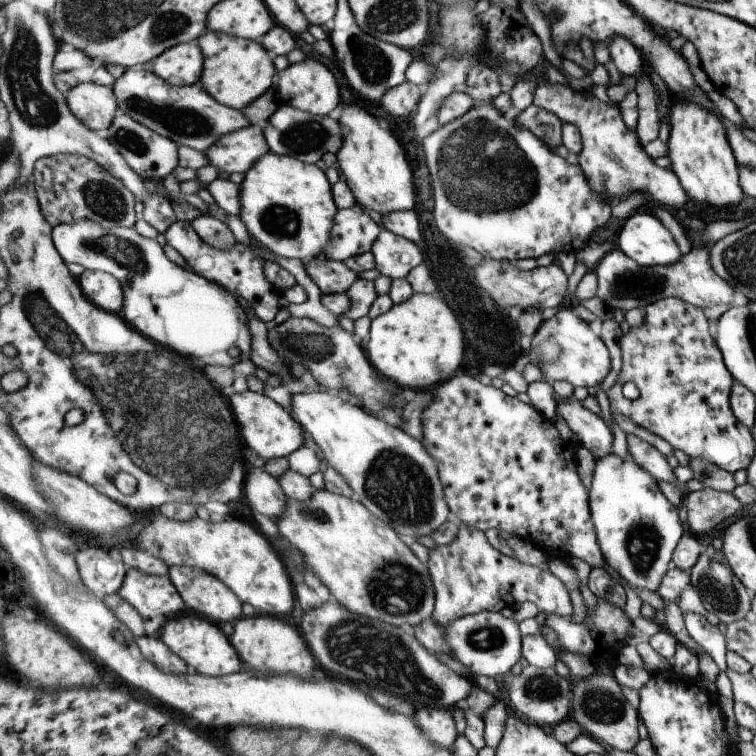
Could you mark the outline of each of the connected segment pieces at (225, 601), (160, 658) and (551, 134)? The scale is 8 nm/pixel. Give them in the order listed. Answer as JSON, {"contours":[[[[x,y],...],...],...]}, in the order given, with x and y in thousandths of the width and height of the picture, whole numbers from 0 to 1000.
{"contours":[[[[254,749],[225,750],[225,763],[229,772],[237,779],[239,788],[245,792],[245,802],[250,808],[261,810],[263,815],[272,815],[283,824],[295,825],[303,823],[310,825],[317,817],[321,817],[321,795],[298,772],[296,767],[290,767],[282,758],[271,757],[266,751]]],[[[189,840],[181,844],[181,849],[192,870],[200,873],[200,876],[213,884],[216,889],[229,892],[247,892],[253,889],[253,885],[247,884],[247,876],[233,862],[229,862],[226,857],[216,849],[214,844],[204,845]]],[[[702,139],[694,148],[688,149],[683,156],[688,160],[694,169],[700,169],[713,185],[720,185],[721,190],[726,192],[726,196],[730,196],[733,200],[737,198],[739,192],[746,192],[746,160],[742,159],[741,153],[726,148],[720,143],[716,143],[714,139]]]]}

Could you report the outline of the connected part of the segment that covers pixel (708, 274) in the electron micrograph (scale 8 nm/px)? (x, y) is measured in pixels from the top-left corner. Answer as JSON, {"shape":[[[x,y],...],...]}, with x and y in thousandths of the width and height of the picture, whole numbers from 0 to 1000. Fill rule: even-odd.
{"shape":[[[810,328],[786,352],[791,362],[792,393],[808,413],[828,417],[840,407],[856,407],[877,394],[901,393],[925,407],[946,407],[967,402],[972,394],[972,381],[959,373],[940,349],[940,328],[919,328],[905,336],[905,341],[888,352],[848,352],[821,329]]]}

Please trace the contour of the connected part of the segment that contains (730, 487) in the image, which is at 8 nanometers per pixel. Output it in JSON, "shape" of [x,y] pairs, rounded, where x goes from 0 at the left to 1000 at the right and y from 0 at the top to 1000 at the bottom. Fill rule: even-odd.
{"shape":[[[913,606],[909,618],[917,624],[917,632],[930,638],[933,646],[970,652],[975,646],[972,630],[963,622],[939,612],[930,606]]]}

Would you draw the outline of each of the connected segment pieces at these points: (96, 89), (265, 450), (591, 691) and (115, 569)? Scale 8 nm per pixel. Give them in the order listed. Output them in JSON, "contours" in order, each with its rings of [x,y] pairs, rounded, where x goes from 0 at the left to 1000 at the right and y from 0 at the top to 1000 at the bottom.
{"contours":[[[[124,108],[102,111],[89,124],[89,138],[99,156],[120,172],[143,172],[157,151],[151,118]]],[[[327,515],[308,521],[303,532],[308,536],[308,548],[313,550],[324,586],[352,610],[377,606],[402,590],[403,573],[398,560],[356,524]]],[[[782,892],[757,905],[757,944],[771,962],[774,972],[790,981],[802,981],[806,988],[821,995],[835,995],[848,979],[845,971],[845,940],[827,921],[819,901],[806,892]]],[[[108,720],[102,746],[111,772],[135,792],[155,786],[167,770],[169,750],[147,735],[146,726],[116,724]]]]}

